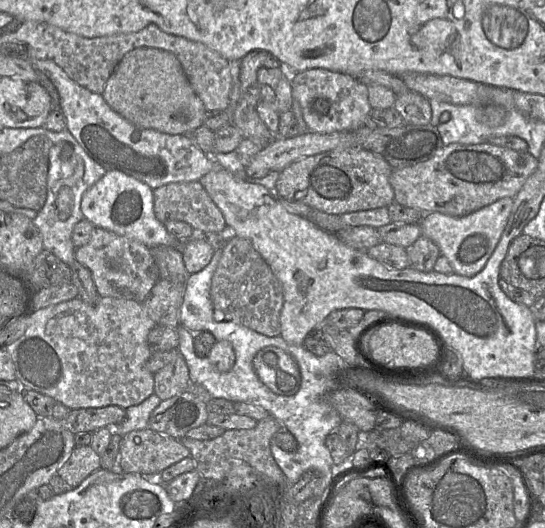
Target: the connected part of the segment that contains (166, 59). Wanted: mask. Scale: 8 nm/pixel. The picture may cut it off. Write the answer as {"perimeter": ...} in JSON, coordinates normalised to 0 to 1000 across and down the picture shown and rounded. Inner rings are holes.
{"perimeter":[[[281,89],[233,98],[198,148],[187,182],[207,208],[250,241],[316,256],[349,254],[372,237],[380,212],[325,108]]]}

